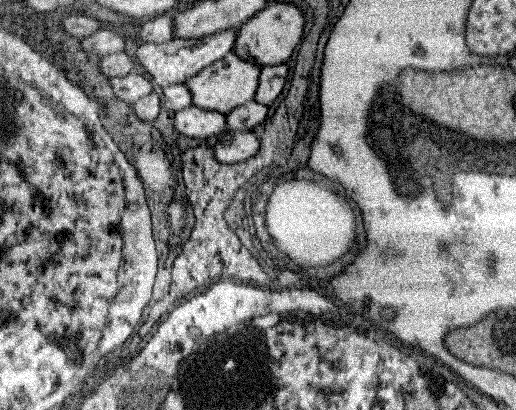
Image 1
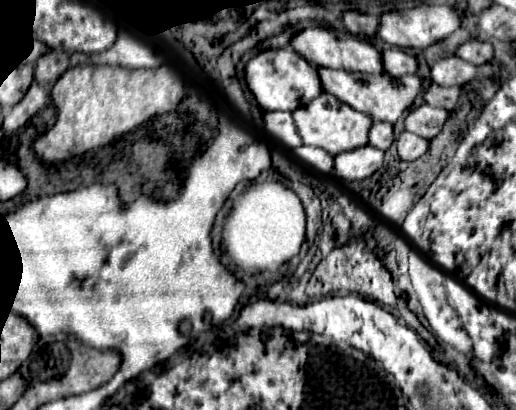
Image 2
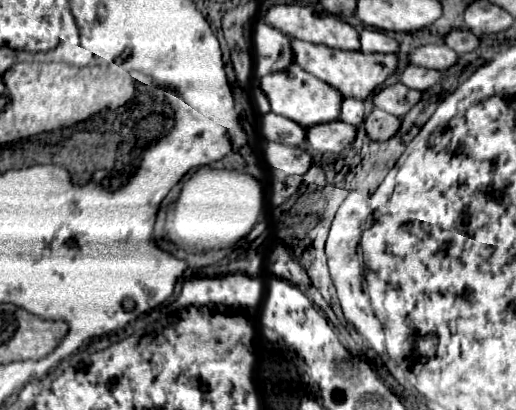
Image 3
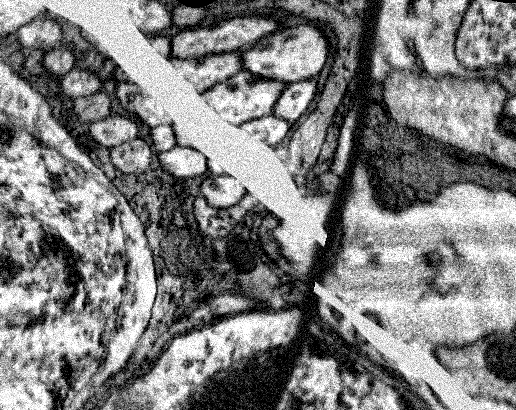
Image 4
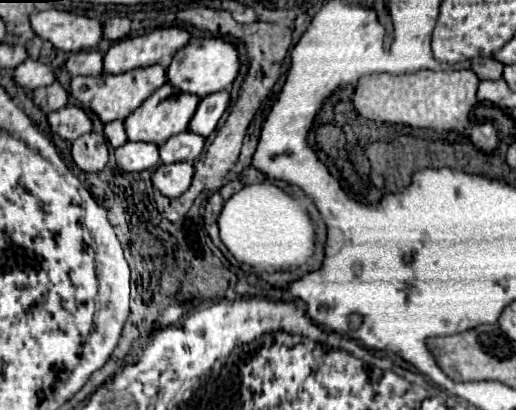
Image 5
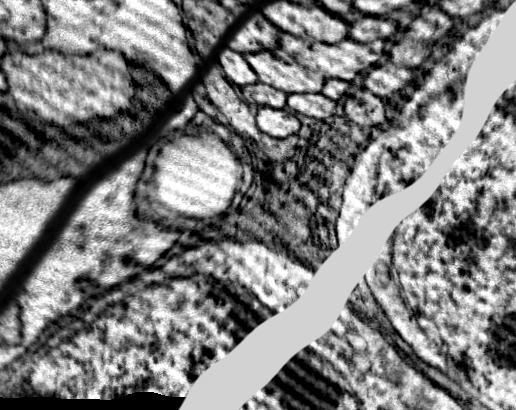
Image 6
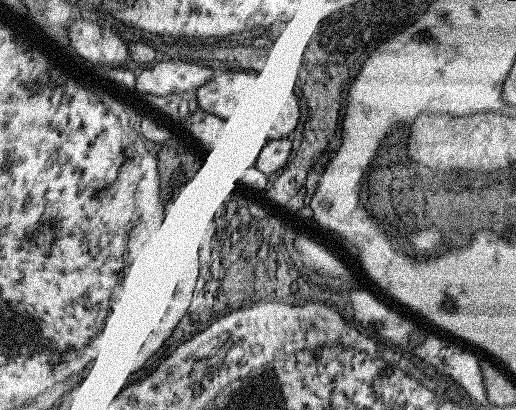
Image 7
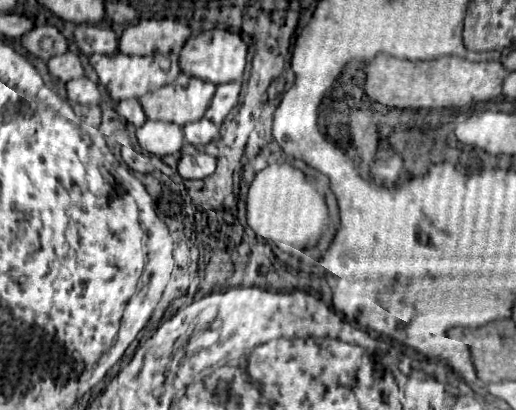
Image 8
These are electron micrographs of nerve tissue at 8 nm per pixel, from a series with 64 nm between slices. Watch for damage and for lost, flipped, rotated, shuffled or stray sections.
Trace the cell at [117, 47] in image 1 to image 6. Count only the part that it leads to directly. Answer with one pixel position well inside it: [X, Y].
[429, 26]

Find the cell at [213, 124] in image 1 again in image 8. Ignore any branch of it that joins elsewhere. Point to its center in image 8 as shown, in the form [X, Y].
[158, 138]

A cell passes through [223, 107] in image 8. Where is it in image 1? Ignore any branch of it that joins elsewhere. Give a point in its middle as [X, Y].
[273, 79]

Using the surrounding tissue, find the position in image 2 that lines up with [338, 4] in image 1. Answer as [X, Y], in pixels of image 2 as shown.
[201, 57]

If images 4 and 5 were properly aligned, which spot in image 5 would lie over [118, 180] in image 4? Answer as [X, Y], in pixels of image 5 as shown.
[81, 172]

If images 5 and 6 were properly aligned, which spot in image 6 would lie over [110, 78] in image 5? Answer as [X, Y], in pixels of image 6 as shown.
[335, 44]

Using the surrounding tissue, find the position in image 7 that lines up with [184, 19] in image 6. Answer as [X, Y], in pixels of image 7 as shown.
[349, 88]

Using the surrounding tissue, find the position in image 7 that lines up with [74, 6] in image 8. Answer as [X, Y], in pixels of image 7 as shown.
[91, 47]

